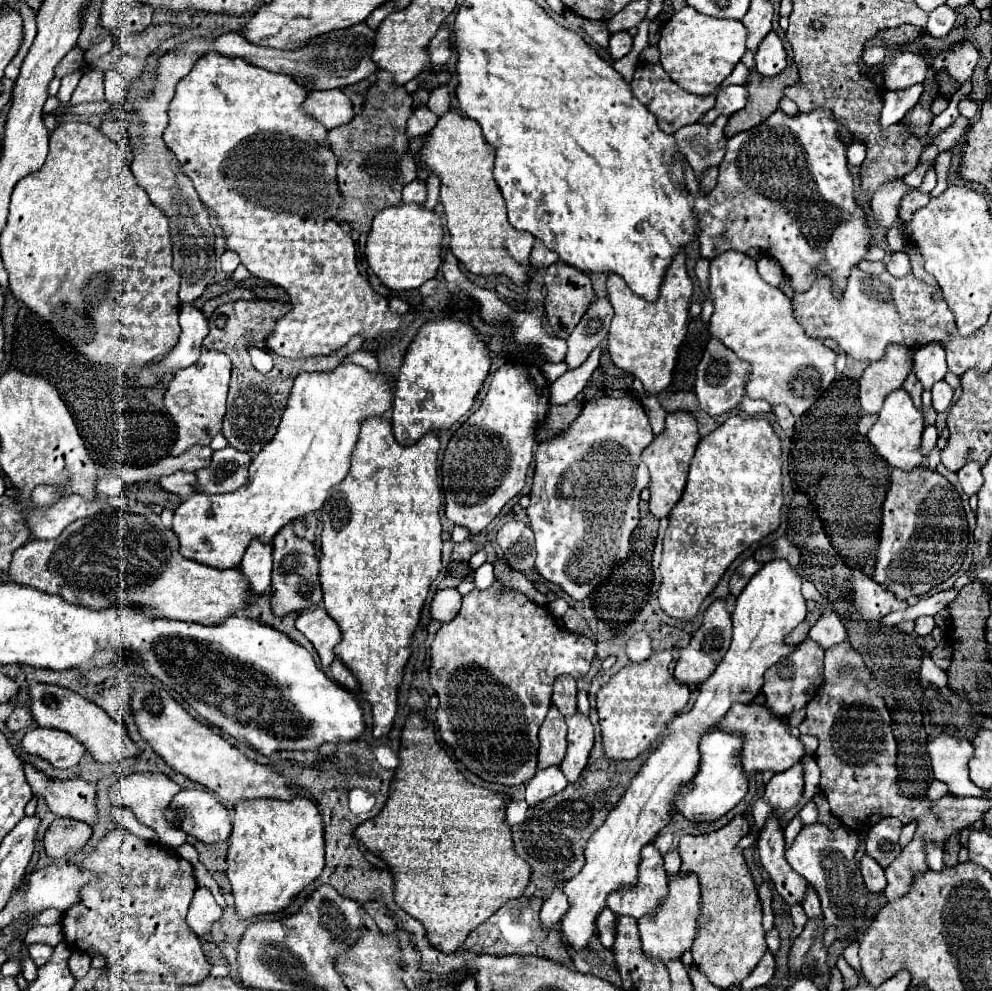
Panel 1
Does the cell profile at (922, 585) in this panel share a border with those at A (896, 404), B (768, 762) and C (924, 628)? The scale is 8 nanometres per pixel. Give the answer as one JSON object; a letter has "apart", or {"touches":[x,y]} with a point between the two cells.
{"A":{"touches":[908,470]},"B":"apart","C":"apart"}

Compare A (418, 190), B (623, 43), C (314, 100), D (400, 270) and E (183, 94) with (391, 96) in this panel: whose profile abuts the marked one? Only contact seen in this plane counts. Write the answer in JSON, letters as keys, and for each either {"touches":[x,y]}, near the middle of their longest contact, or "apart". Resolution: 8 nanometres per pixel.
{"A":{"touches":[403,189]},"B":"apart","C":{"touches":[343,124]},"D":{"touches":[380,212]},"E":{"touches":[336,175]}}

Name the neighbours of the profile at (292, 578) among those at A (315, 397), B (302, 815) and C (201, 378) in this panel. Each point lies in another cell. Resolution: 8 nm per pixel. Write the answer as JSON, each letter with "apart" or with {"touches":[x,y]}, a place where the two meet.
{"A":{"touches":[279,532]},"B":"apart","C":"apart"}

